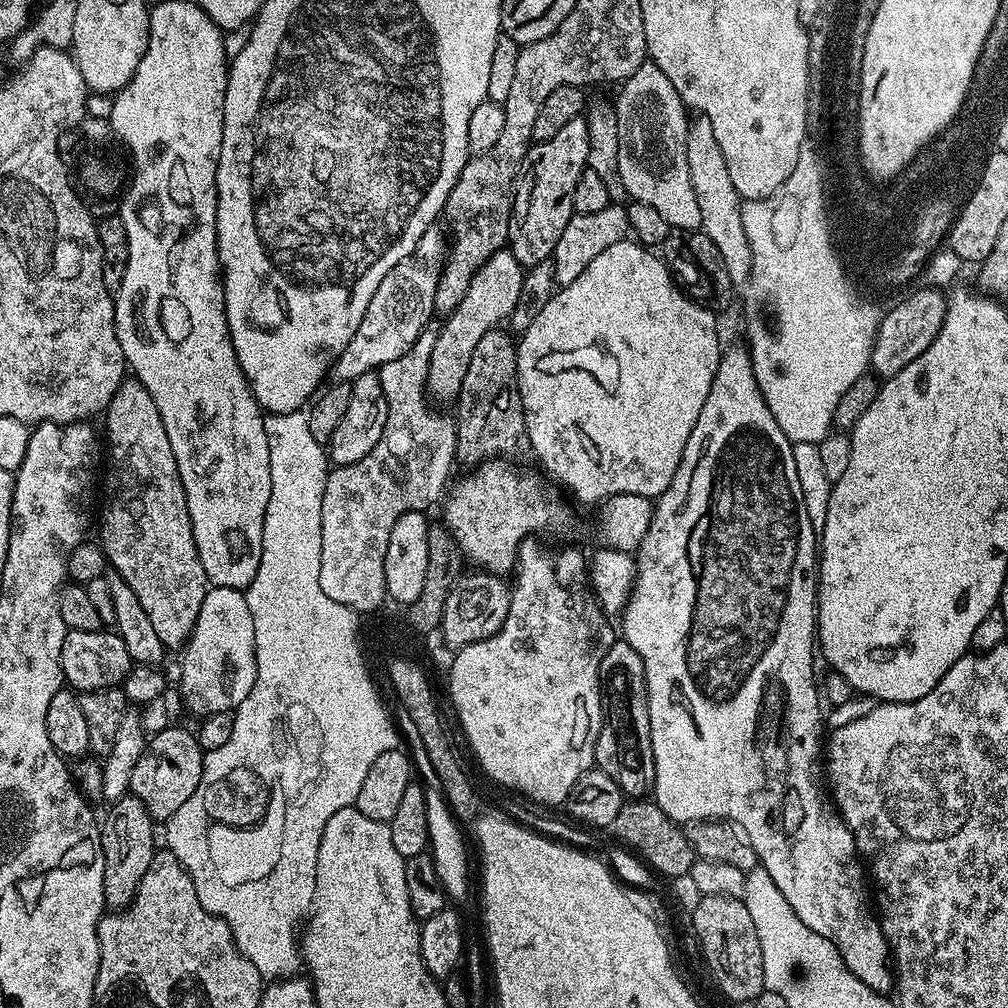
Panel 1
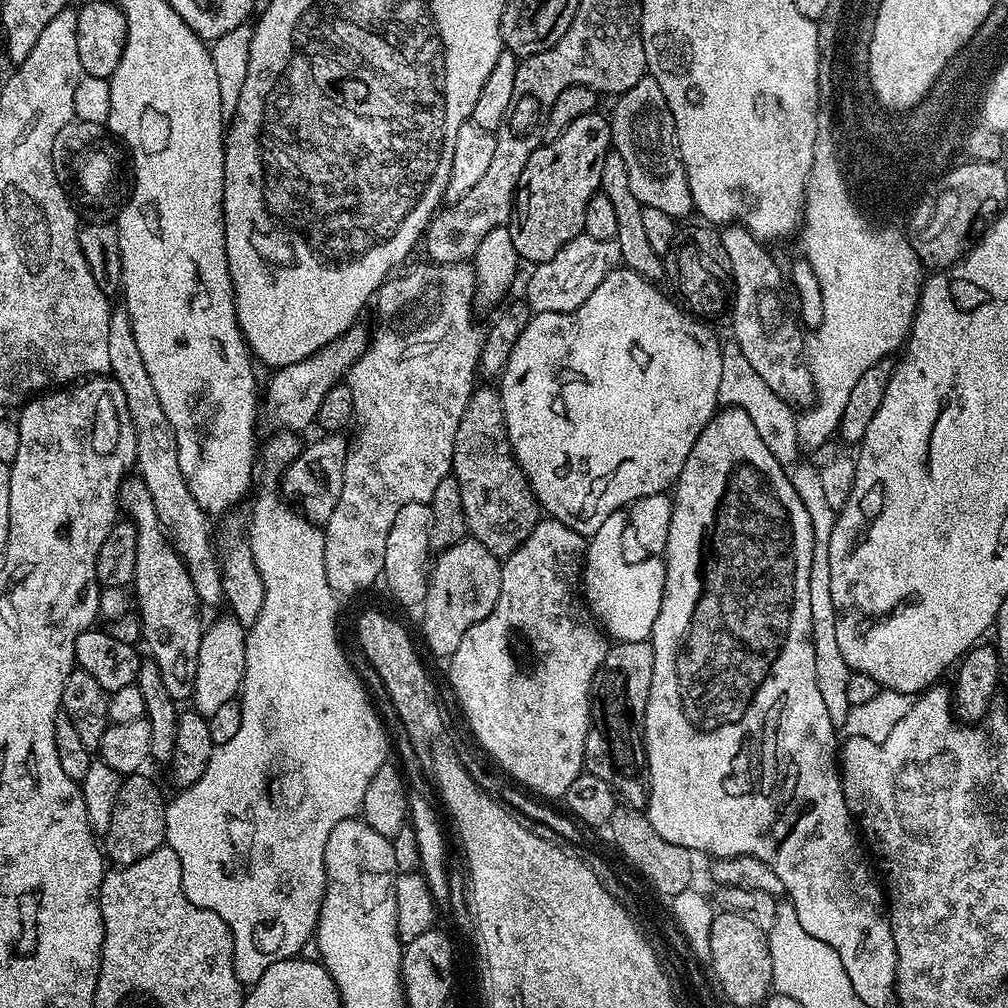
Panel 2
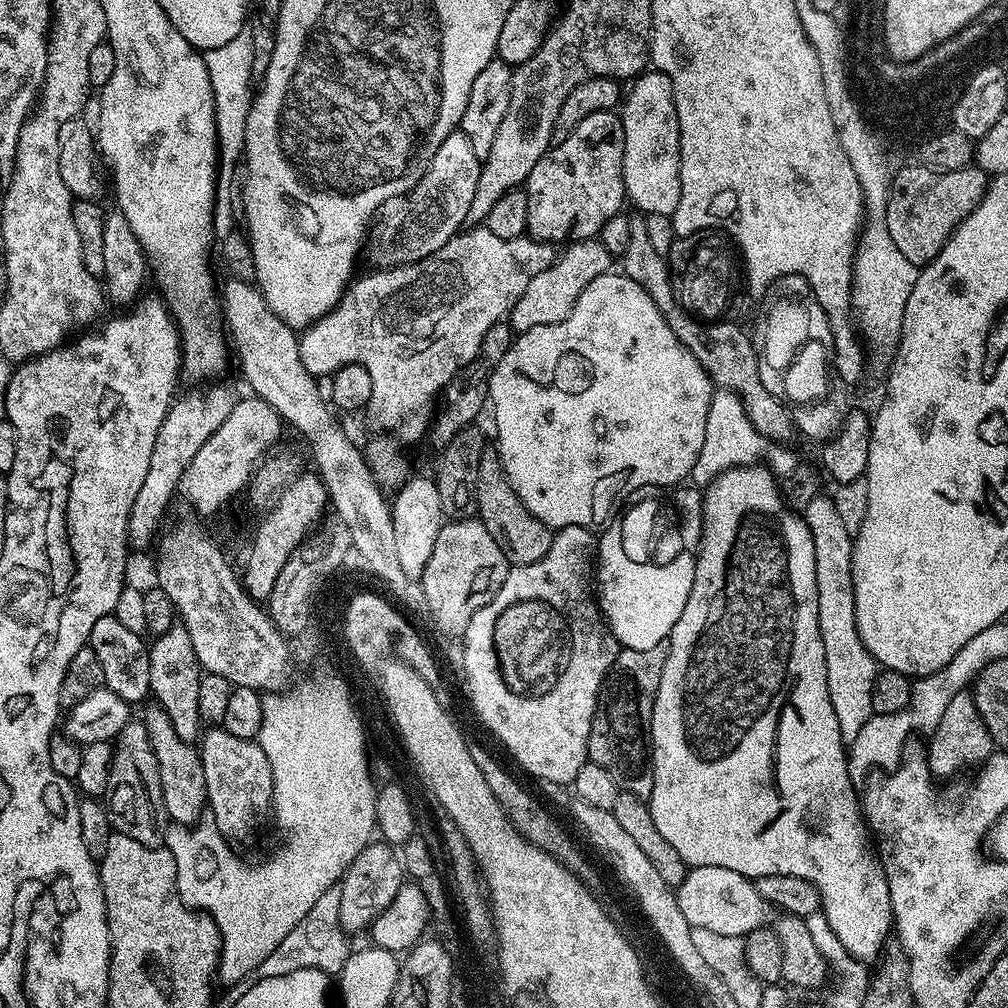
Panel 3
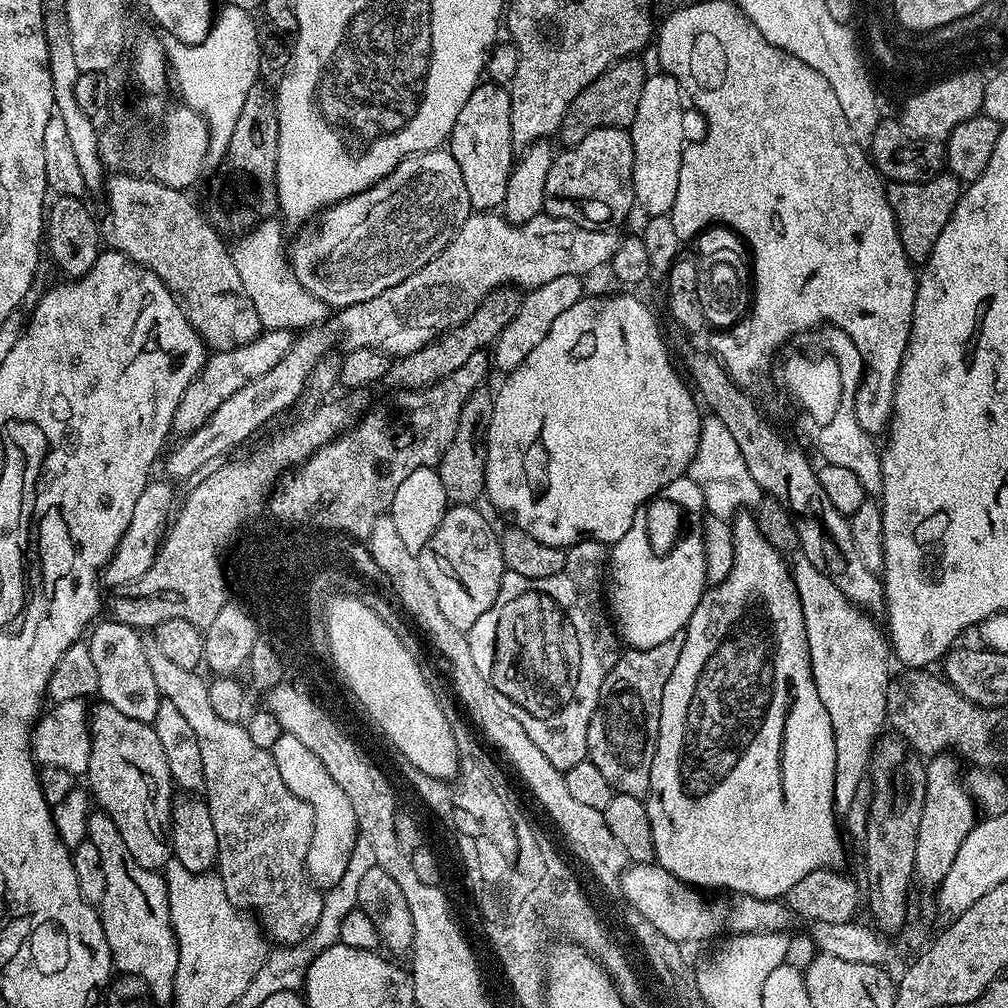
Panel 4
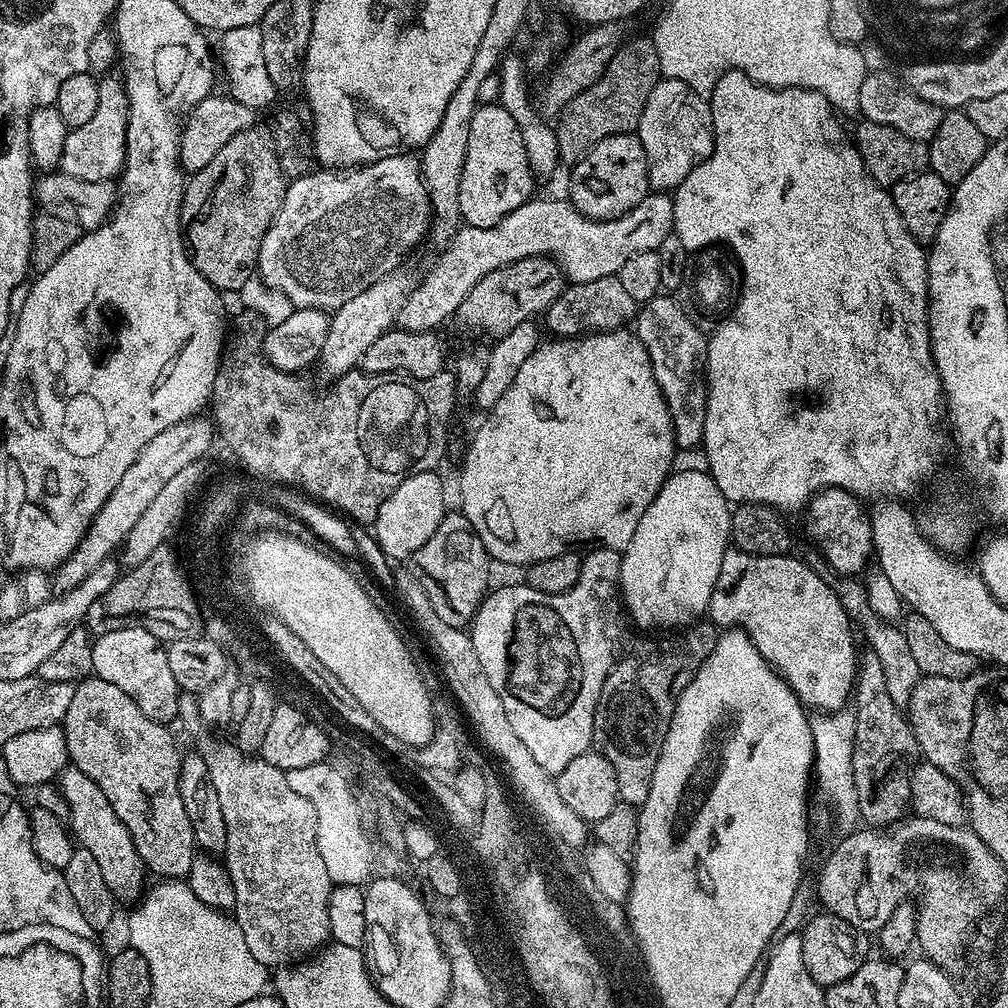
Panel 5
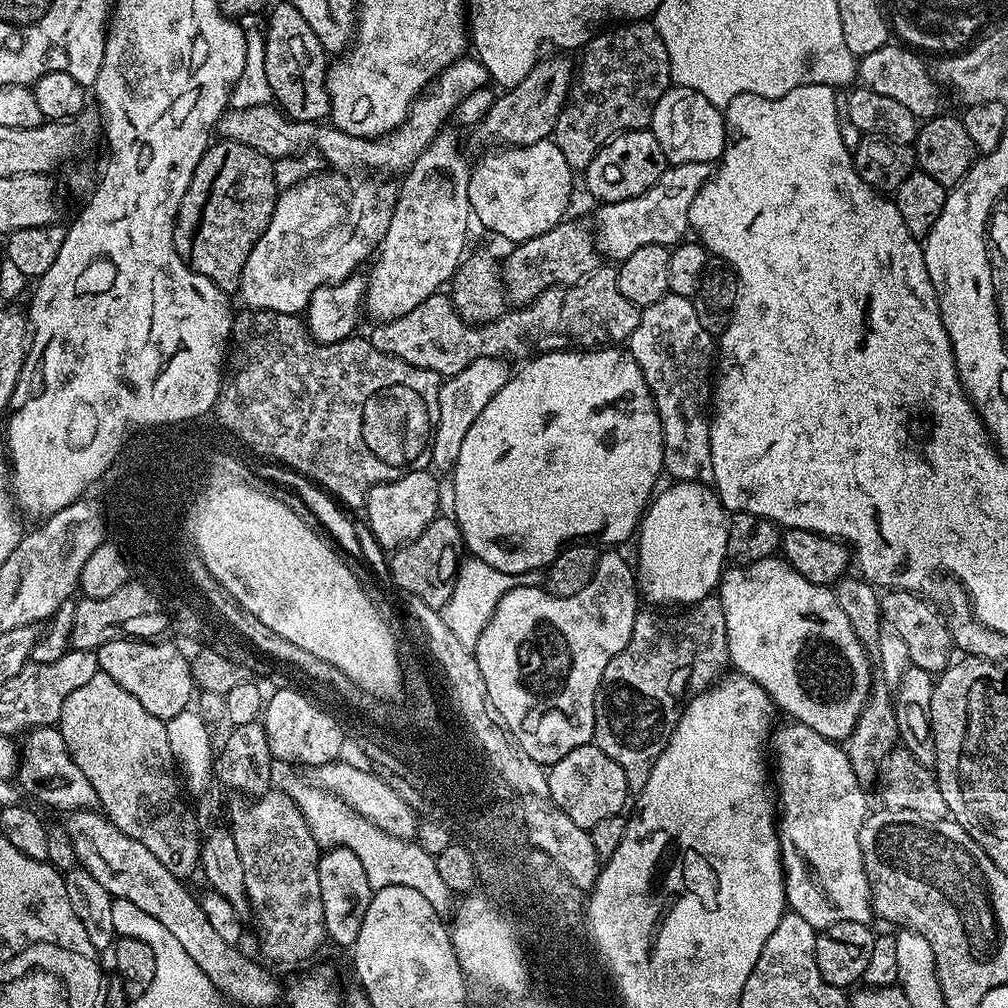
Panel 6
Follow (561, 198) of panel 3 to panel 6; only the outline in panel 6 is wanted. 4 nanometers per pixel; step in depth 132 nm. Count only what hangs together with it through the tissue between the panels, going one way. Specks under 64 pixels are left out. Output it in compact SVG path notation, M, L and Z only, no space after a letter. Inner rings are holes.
M651 130L622 132L601 146L586 169L588 192L604 204L629 200L654 187L667 167L668 159L662 154L662 146L658 146L658 138L654 138Z

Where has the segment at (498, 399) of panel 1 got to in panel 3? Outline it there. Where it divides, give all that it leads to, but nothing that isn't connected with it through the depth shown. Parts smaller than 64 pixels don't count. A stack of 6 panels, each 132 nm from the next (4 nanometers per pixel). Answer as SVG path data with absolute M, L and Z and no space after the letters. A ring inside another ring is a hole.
M486 454L478 466L476 516L486 526L486 530L490 530L494 542L498 542L498 550L502 550L509 565L534 564L543 558L546 550L550 550L553 529L542 523L537 516L530 514L530 510L526 510L526 506L504 476L500 457L495 454Z

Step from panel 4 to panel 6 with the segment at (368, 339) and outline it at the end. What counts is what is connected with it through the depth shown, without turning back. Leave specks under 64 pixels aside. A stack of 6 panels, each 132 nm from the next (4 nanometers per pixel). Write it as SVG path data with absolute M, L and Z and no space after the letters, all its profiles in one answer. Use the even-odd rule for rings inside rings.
M674 164L665 168L662 178L650 190L622 202L604 204L596 216L595 231L601 253L613 256L616 262L625 260L642 246L663 244L675 246L689 235L688 215L700 187L708 181L710 168L707 164Z

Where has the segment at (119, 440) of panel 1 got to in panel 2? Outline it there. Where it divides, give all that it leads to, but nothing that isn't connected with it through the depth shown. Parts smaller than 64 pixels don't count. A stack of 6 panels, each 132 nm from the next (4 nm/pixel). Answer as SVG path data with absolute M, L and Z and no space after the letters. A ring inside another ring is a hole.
M125 478L120 482L120 499L118 501L119 507L122 509L123 515L127 519L131 520L136 525L136 533L138 534L138 558L134 558L134 578L131 582L131 587L134 589L134 600L138 605L138 615L140 618L140 631L142 633L143 643L148 643L151 659L156 661L159 673L162 674L162 683L166 686L166 691L169 692L170 698L177 702L187 701L192 695L195 682L195 670L198 669L198 658L196 655L199 650L199 643L202 642L205 625L200 624L200 611L202 611L201 605L196 599L196 591L194 590L194 582L190 582L190 574L186 570L186 566L182 562L182 558L176 553L176 549L172 546L172 541L168 539L163 526L160 525L160 519L158 518L158 510L154 510L154 502L150 498L150 490L146 490L144 481L139 478Z

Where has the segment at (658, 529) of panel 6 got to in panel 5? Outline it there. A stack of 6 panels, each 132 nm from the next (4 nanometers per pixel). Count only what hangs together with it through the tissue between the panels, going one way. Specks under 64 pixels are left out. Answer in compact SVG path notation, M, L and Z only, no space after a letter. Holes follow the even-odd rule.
M700 468L673 471L654 502L646 506L646 514L642 514L642 522L638 522L638 530L634 530L634 538L620 558L620 590L627 615L644 628L668 628L664 630L676 630L703 617L716 589L718 570L722 570L722 558L730 547L731 535L732 508L714 478Z

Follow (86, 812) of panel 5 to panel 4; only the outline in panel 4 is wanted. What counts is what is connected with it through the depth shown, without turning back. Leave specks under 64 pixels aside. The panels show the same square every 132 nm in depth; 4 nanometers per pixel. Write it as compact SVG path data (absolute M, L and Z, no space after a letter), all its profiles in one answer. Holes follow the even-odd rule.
M89 811L87 839L98 848L101 855L102 871L105 874L105 893L98 905L100 921L112 951L113 965L121 973L135 974L146 982L148 993L157 1005L171 1005L174 978L178 970L178 942L176 931L172 928L170 906L168 905L168 881L157 869L147 868L134 860L134 854L126 850L126 842L122 842L122 834L114 826L114 822L105 812Z

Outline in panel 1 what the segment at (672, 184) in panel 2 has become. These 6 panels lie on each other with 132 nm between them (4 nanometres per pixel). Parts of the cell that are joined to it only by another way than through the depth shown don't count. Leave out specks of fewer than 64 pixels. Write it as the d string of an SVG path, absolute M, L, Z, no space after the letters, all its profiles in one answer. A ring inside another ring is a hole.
M645 62L634 70L634 74L630 74L630 78L622 81L618 91L614 111L618 118L618 174L622 178L622 186L632 200L646 202L646 206L658 210L658 214L666 218L669 229L699 229L702 214L698 210L698 198L694 198L694 186L690 186L690 166L686 162L686 134L690 116L678 90L670 86L670 78L666 78L656 64Z

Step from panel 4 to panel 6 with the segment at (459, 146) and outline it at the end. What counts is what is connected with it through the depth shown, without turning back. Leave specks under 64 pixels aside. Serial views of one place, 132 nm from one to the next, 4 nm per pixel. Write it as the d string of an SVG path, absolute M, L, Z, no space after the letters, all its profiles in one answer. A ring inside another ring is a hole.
M555 139L539 140L530 146L504 146L492 152L471 169L468 197L471 215L484 228L504 240L519 242L546 234L565 219L564 211L572 200L574 170L566 162Z

